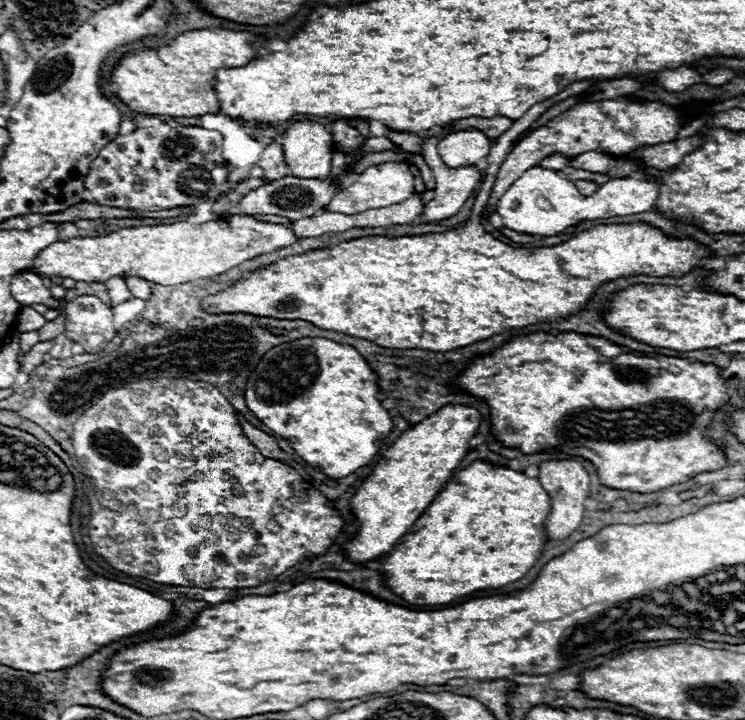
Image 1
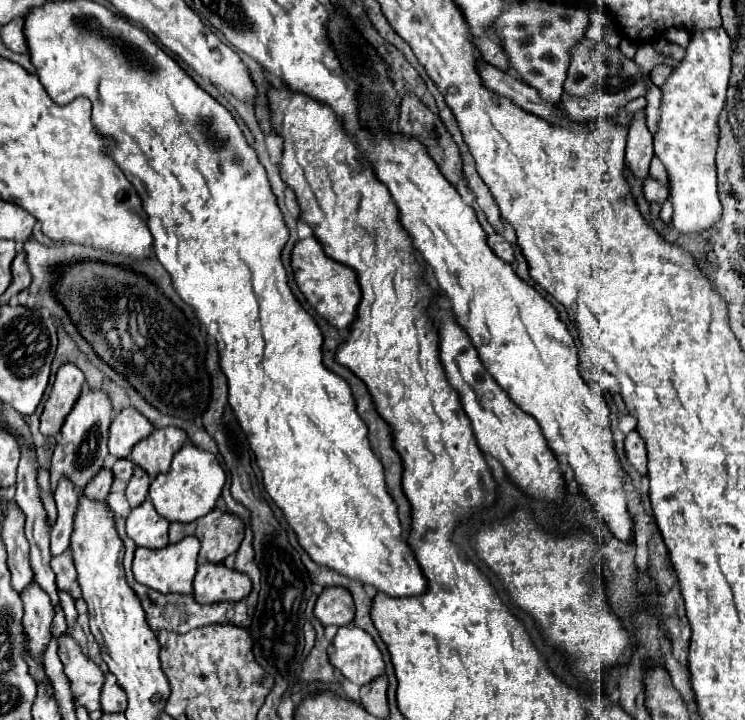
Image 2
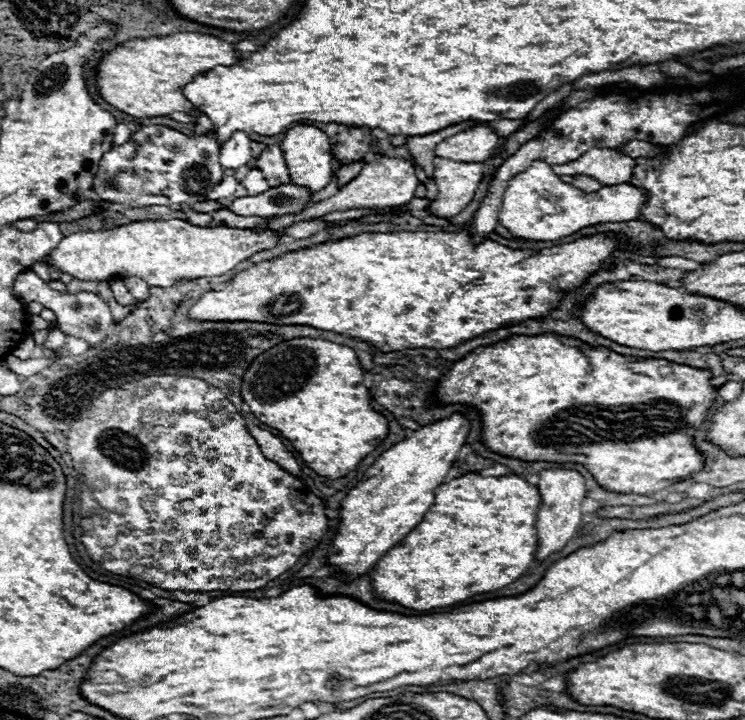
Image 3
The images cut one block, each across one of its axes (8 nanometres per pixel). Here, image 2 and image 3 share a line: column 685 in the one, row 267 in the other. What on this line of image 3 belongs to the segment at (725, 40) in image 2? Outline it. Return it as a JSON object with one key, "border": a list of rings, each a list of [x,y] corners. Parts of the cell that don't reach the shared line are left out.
{"border":[[[144,220],[144,222],[132,222],[126,226],[118,226],[106,232],[76,232],[70,236],[64,236],[60,244],[44,256],[44,262],[56,266],[62,272],[72,274],[80,280],[106,280],[106,278],[124,278],[124,276],[136,276],[152,286],[172,286],[178,278],[204,278],[204,276],[222,276],[224,272],[232,270],[238,262],[254,256],[260,250],[272,248],[278,244],[276,232],[262,232],[252,234],[248,228],[200,228],[192,226],[186,220]]]}

